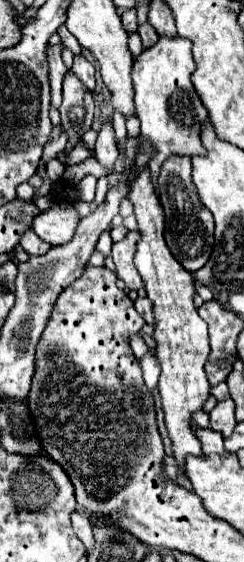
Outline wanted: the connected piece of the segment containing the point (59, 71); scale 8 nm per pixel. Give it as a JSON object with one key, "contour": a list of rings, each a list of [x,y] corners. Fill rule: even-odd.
{"contour":[[[55,45],[49,47],[47,57],[49,57],[49,81],[51,81],[51,107],[59,107],[61,105],[61,81],[67,73],[67,67],[61,59],[61,49],[63,45]]]}

